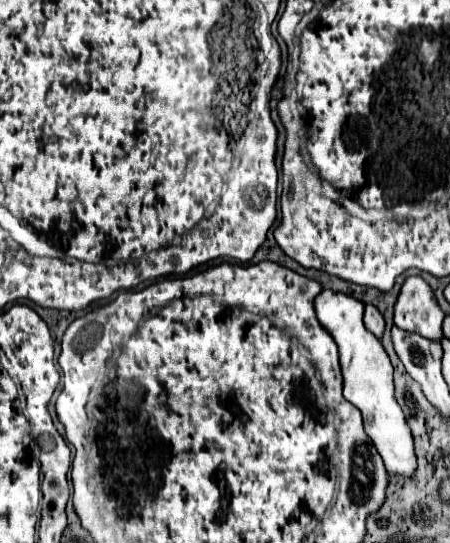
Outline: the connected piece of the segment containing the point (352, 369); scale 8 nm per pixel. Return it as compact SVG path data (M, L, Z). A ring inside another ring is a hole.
M323 289L323 293L315 299L317 319L331 333L331 337L339 347L339 359L343 371L343 397L363 413L365 433L371 437L377 451L381 453L387 471L395 475L413 477L415 475L413 433L407 425L403 409L395 401L393 365L381 341L371 331L365 329L363 309L365 305L357 301L353 295L331 289Z

